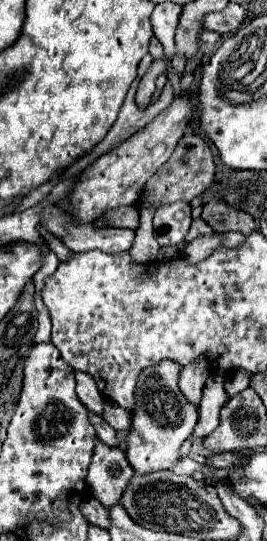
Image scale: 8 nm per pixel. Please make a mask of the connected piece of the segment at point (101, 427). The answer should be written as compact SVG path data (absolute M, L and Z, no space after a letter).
M90 414L90 422L94 424L96 434L98 434L98 438L100 438L104 444L108 444L108 446L112 446L112 448L120 444L118 438L116 438L116 430L114 430L102 416L98 416L98 414Z

